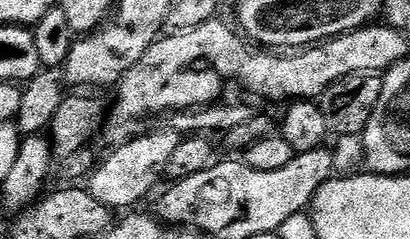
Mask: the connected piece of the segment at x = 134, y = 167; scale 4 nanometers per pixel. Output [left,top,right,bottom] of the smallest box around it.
[86,129,181,211]

